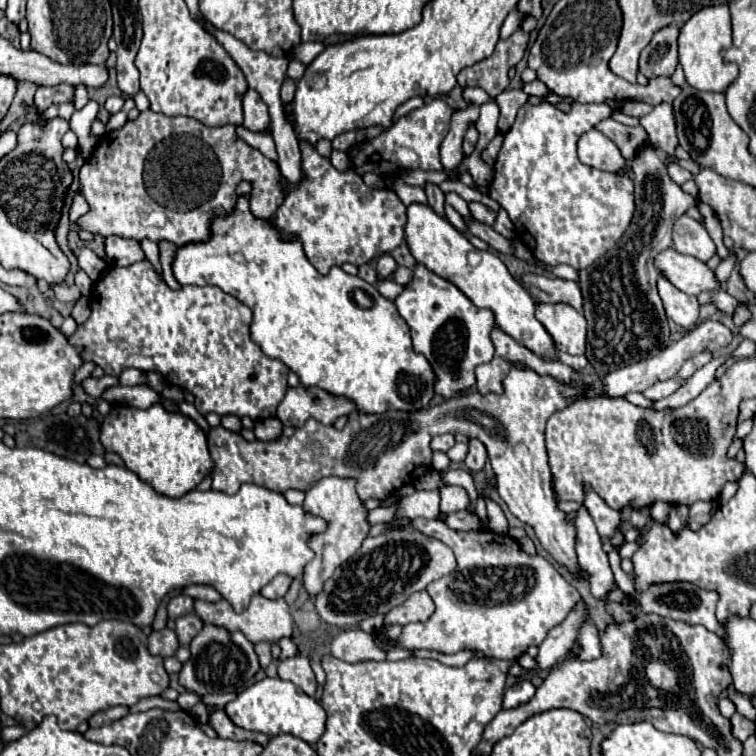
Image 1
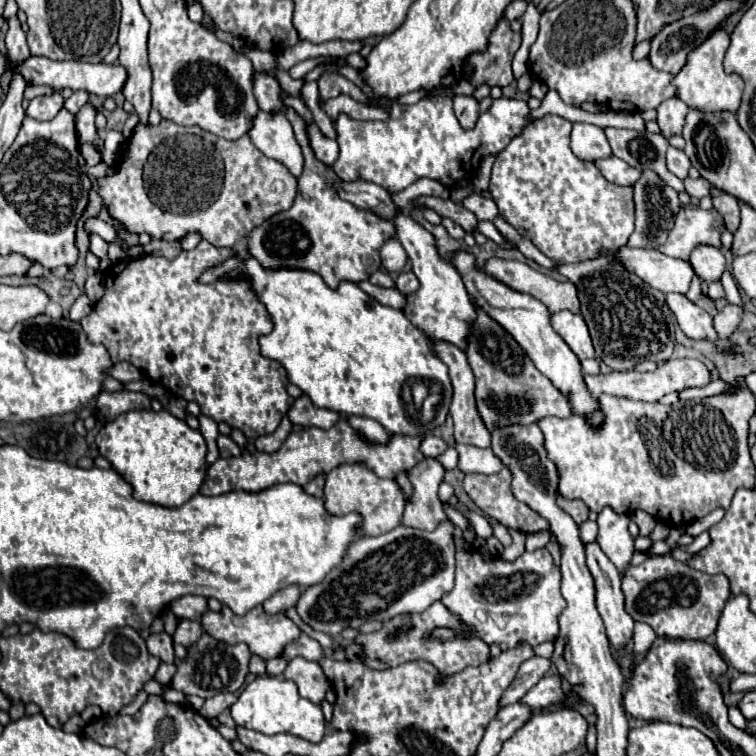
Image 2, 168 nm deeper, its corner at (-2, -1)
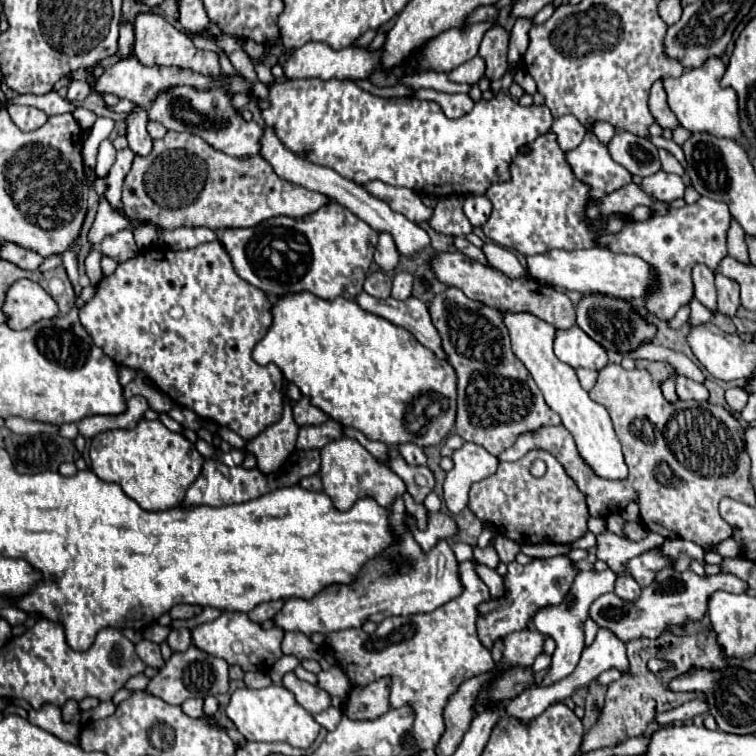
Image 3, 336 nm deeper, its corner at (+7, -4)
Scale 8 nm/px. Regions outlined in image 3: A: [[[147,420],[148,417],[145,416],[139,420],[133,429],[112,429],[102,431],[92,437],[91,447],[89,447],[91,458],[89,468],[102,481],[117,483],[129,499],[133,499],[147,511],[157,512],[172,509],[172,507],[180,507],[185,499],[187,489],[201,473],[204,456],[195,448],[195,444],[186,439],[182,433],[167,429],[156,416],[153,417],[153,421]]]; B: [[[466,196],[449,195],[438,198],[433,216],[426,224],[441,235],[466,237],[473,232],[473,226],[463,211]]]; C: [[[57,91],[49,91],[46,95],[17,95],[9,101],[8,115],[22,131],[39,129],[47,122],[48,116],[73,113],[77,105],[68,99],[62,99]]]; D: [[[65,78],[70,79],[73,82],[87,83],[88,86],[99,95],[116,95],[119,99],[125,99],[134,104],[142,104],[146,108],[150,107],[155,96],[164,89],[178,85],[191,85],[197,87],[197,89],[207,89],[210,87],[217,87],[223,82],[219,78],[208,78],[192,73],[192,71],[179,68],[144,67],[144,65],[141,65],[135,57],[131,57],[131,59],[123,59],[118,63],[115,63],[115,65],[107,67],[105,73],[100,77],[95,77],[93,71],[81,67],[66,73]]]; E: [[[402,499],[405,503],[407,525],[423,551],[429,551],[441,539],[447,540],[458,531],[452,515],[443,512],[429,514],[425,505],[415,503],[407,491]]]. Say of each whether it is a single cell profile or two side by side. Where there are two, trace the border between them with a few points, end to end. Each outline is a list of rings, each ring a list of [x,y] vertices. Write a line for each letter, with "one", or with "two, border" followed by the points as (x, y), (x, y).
A: one
B: one
C: two, border (10, 104), (20, 103), (34, 106), (42, 110), (47, 116)
D: one
E: two, border (429, 514), (426, 526), (423, 529), (420, 529), (409, 515), (407, 516)

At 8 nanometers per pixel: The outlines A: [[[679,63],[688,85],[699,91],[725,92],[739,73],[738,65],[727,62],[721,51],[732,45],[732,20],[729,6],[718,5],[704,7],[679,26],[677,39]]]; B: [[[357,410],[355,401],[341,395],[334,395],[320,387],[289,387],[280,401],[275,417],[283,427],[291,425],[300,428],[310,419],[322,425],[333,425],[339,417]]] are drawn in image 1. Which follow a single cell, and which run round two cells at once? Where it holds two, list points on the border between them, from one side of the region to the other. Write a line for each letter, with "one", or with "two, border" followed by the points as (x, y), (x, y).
A: one
B: one

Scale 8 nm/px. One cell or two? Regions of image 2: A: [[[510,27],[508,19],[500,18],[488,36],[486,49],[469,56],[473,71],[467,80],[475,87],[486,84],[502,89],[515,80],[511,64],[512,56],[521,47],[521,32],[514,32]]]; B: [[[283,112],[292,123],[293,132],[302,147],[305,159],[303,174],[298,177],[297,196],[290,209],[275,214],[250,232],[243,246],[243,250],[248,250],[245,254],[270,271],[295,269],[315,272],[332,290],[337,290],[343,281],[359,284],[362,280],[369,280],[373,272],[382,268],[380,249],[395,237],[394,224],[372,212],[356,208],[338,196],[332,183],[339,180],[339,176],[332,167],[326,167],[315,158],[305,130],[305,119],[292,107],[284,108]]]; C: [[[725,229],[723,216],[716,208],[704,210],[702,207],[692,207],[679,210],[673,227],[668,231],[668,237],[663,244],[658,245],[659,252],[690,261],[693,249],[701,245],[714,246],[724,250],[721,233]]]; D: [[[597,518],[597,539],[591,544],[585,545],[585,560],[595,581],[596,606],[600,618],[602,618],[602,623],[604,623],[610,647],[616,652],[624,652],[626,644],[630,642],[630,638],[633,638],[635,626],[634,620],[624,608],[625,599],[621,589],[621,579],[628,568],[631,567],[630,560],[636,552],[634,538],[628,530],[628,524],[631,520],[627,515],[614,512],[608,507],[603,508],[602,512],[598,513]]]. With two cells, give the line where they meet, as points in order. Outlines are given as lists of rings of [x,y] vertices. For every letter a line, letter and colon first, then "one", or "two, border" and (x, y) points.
A: one
B: one
C: one
D: two, border (596, 541), (601, 551), (622, 577)

